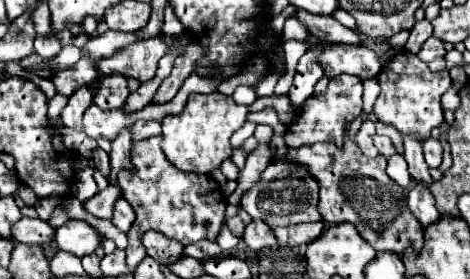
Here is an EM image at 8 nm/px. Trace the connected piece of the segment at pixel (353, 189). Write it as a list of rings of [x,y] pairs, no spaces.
[[[347,122],[343,150],[333,146],[333,142],[319,142],[315,146],[301,146],[299,150],[287,148],[287,156],[281,160],[301,162],[303,166],[309,166],[309,174],[317,178],[317,184],[321,184],[317,210],[321,210],[325,222],[355,224],[357,232],[375,250],[391,250],[403,254],[403,250],[411,244],[419,252],[423,246],[423,230],[413,214],[409,214],[409,206],[405,206],[405,192],[387,176],[387,160],[383,156],[367,158],[361,148],[351,142],[347,134],[349,126],[351,124]]]

